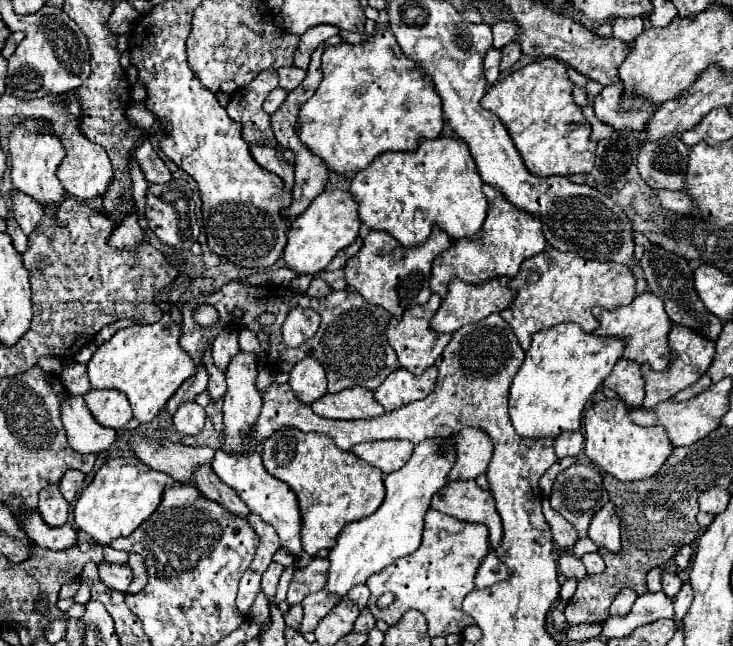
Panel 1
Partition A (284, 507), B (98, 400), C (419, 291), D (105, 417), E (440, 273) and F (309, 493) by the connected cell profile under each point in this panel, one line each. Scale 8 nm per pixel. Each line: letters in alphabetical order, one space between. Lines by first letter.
A
B D
C
E
F

